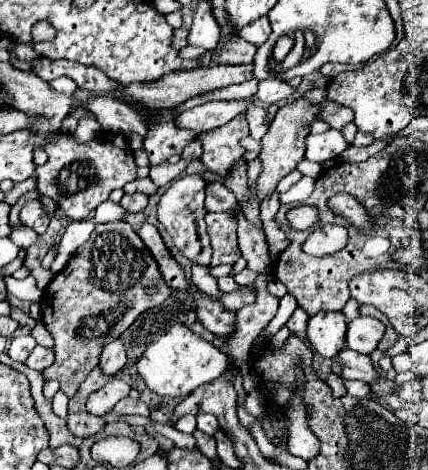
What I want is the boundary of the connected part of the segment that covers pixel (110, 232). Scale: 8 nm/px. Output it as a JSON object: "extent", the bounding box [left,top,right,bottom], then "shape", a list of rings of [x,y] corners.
{"extent":[40,221,174,397],"shape":[[[114,221],[96,225],[90,239],[76,249],[64,271],[54,277],[54,281],[48,285],[40,299],[42,321],[56,341],[56,361],[44,371],[44,379],[58,379],[60,389],[68,397],[72,397],[78,391],[80,383],[88,377],[88,373],[98,365],[104,345],[120,337],[140,313],[162,305],[162,301],[172,295],[174,291],[166,285],[164,277],[160,275],[158,263],[154,263],[152,253],[146,249],[146,245],[136,235],[136,229],[132,229],[130,223]]]}

